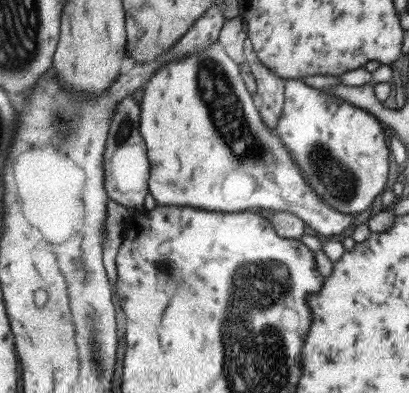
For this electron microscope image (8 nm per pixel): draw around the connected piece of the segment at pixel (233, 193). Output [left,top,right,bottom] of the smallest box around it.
[139,39,354,238]

